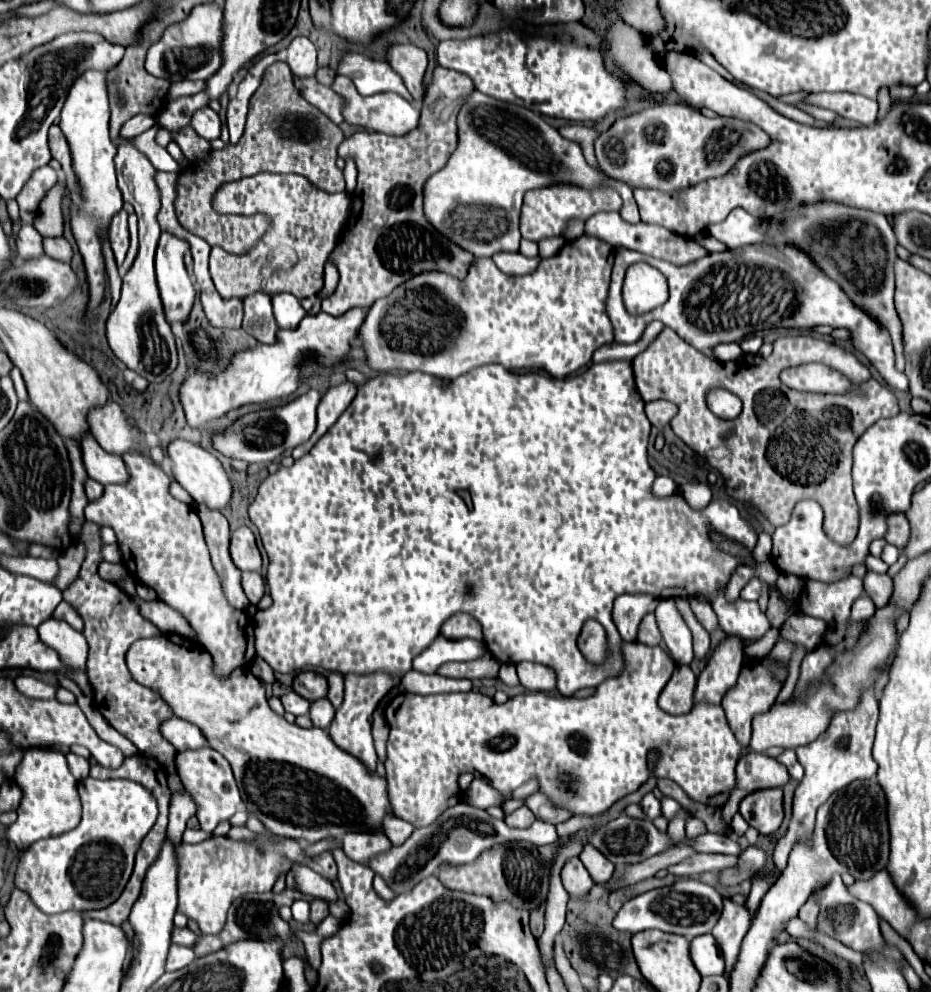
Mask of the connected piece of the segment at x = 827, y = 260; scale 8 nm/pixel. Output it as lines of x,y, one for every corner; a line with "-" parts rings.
822,202
814,206
804,206
800,212
796,212
794,218
786,222
786,226
778,226
774,220
768,224
758,222
746,210
736,208
720,224
710,224
708,232
716,240
724,242
728,248
740,248
762,242
792,242
804,248
830,278
842,284
846,294
858,306
862,306
862,310
866,310
869,316
882,320
888,326
898,370
904,370
906,358
902,346
902,324
896,316
894,306
894,262
898,258
898,240
886,216
878,216
876,212
864,212
858,208
846,208
834,202

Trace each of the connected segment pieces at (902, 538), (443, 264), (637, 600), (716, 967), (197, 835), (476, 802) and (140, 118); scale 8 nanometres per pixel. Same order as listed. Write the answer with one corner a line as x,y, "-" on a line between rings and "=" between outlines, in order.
894,516
890,520
890,532
886,532
886,540
898,548
904,548
910,540
910,524
906,516
=
438,66
428,86
416,132
410,132
410,136
382,136
362,130
340,144
338,154
356,162
358,186
352,192
352,214
344,238
332,252
340,282
336,292
322,302
322,312
338,316
356,306
370,308
370,304
390,296
410,276
422,272
446,272
460,280
466,276
474,256
438,234
424,216
422,202
426,180
446,166
458,146
456,118
472,92
470,76
=
620,594
616,600
614,600
614,624
624,640
624,656
626,656
626,668
622,672
622,676
618,678
610,678
606,682
602,682
598,688
596,688
596,694
594,696
588,696
588,698
574,698
574,696
546,696
543,692
530,692
530,694
520,694
520,696
512,696
510,700
504,702
504,704
496,704
492,698
480,694
480,692
456,692
456,694
430,694
430,696
420,696
420,694
410,694
410,692
400,692
390,704
388,704
388,726
390,726
390,738
388,738
388,756
386,756
386,778
388,778
388,792
390,792
390,800
392,800
392,808
394,808
394,814
406,822
410,822
414,828
420,828
420,826
430,826
442,812
446,812
448,808
452,808
456,802
460,802
460,786
458,786
458,778
460,774
464,772
478,772
482,776
486,776
490,780
490,784
502,792
502,794
508,794
512,790
516,790
518,786
530,782
530,780
536,780
538,782
538,792
548,796
554,804
558,806
566,806
574,816
580,816
580,814
586,814
586,816
594,816
594,814
604,814
614,802
618,802
620,798
636,792
648,778
648,766
646,766
646,752
652,750
652,748
658,748
660,750
660,760
658,760
658,766
656,766
656,776
658,778
670,778
670,780
676,780
676,784
694,800
698,802
710,802
714,796
718,794
724,794
728,796
730,794
730,788
734,788
734,766
736,766
736,758
738,754
742,752
742,746
736,742
728,722
726,722
726,716
724,716
724,710
720,706
714,706
710,704
694,704
691,712
682,716
672,716
672,714
666,714
660,706
658,706
658,696
662,692
662,688
666,686
666,682
670,680
672,672
674,672
674,662
672,658
668,656
668,652
664,652
662,648
648,648
644,644
640,644
636,640
636,632
638,632
638,626
642,622
642,618
648,614
648,612
654,612
658,600
654,600
654,596
638,596
638,594
=
702,934
690,942
690,956
702,976
724,974
726,970
718,940
712,934
=
186,828
182,841
189,844
196,844
209,838
211,835
207,834
201,829
=
476,776
474,782
470,784
470,788
466,790
466,794
470,794
468,800
472,800
472,806
476,808
490,808
490,806
498,806
504,798
490,784
486,778
=
138,114
134,118
130,118
124,126
122,126
122,138
130,140
134,136
140,136
142,132
150,130
156,124
156,116
154,114

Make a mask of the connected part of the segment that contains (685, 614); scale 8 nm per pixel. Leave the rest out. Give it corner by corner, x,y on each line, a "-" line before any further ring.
678,598
676,604
678,604
678,610
682,612
682,618
686,620
688,628
692,630
692,636
694,636
694,656
696,656
698,660
706,658
706,656
710,654
710,634
708,634
708,632
702,628
702,624
696,620
696,616
694,616
694,612
692,612
688,600

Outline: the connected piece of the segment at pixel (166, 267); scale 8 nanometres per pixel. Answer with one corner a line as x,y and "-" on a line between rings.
162,232
156,250
156,278
168,322
184,322
194,304
196,292
184,266
184,254
188,250
186,240

